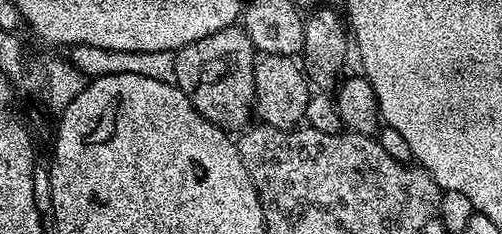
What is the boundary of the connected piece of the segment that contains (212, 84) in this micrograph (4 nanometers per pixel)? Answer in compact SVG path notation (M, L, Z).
M234 25L219 29L219 33L211 33L176 52L173 77L176 86L207 121L226 132L237 133L250 126L249 115L251 119L255 111L254 62L255 48L244 26Z

